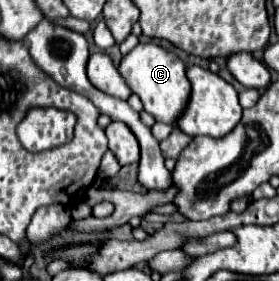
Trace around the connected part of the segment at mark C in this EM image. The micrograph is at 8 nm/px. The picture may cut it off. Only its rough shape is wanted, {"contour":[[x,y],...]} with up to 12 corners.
{"contour":[[156,43],[120,75],[156,121],[176,125],[190,101],[188,67]]}

